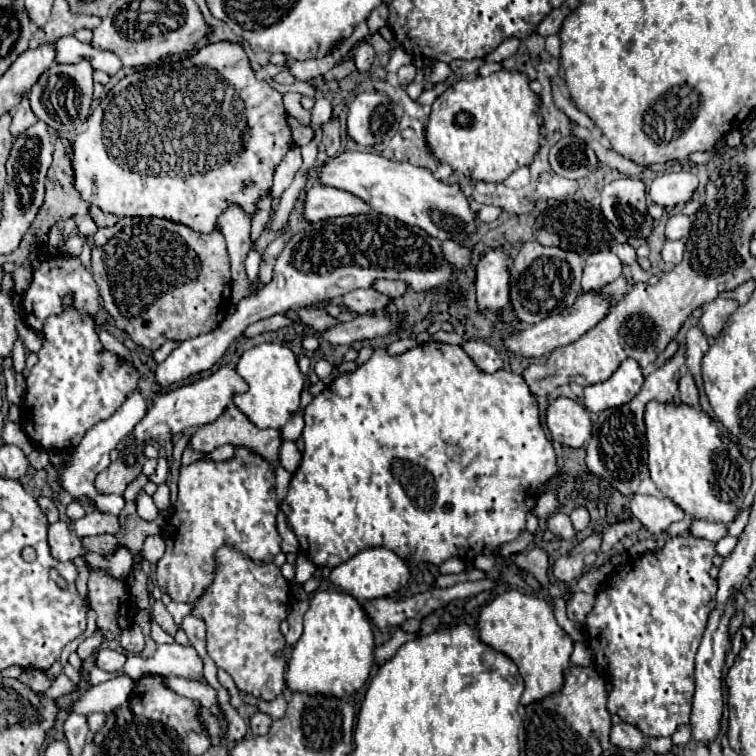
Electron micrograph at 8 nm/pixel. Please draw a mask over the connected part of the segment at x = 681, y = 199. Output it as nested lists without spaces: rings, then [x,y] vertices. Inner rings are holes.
[[[688,171],[664,173],[650,185],[650,199],[660,207],[678,207],[692,199],[698,187],[698,177]]]

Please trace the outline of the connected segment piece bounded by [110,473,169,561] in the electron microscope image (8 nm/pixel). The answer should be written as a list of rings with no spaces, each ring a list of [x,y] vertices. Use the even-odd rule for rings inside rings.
[[[140,473],[140,477],[136,477],[136,481],[132,481],[128,485],[128,489],[124,491],[124,499],[126,499],[126,507],[120,513],[120,531],[110,535],[116,545],[126,545],[132,555],[134,561],[140,559],[140,549],[144,545],[144,539],[148,535],[162,535],[162,531],[168,527],[169,517],[157,517],[153,521],[142,521],[136,513],[136,497],[140,493],[140,489],[144,489],[144,485],[148,483],[148,477],[144,473]]]

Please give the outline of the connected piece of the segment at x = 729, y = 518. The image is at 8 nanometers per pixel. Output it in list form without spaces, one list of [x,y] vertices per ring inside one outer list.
[[[648,403],[646,405],[646,429],[648,429],[648,469],[652,481],[656,483],[658,491],[674,501],[688,517],[712,521],[712,523],[732,523],[742,509],[744,495],[750,489],[750,463],[742,457],[738,447],[728,447],[726,439],[722,439],[722,431],[706,413],[698,407],[688,405],[662,405],[662,403]]]

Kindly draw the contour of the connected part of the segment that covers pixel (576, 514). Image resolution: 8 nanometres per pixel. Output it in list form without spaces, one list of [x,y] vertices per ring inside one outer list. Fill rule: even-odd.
[[[584,507],[572,511],[570,517],[574,519],[574,527],[576,527],[576,531],[584,531],[584,529],[588,527],[588,523],[590,523],[590,515],[588,515],[588,511],[586,511]]]

